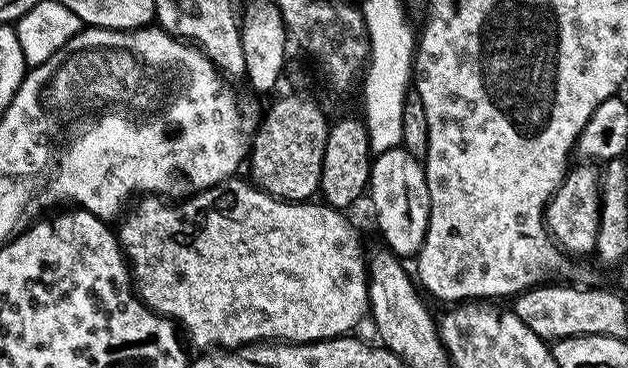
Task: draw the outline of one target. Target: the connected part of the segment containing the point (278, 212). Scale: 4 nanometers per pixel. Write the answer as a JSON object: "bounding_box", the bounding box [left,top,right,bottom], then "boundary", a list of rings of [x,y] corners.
{"bounding_box":[115,179,369,351],"boundary":[[[230,179],[212,185],[209,189],[202,189],[170,203],[157,195],[145,195],[132,206],[133,213],[126,212],[116,226],[115,234],[121,242],[121,252],[131,274],[131,284],[140,297],[141,302],[160,317],[168,317],[179,326],[180,332],[187,338],[188,344],[194,345],[197,351],[237,351],[258,343],[292,343],[307,345],[311,341],[325,341],[328,337],[344,337],[352,334],[353,329],[361,320],[366,320],[369,313],[369,275],[367,272],[367,252],[361,246],[361,237],[353,230],[351,222],[345,218],[346,214],[340,209],[332,209],[324,203],[298,203],[295,201],[281,201],[271,194],[265,193],[248,180],[237,181]]]}

